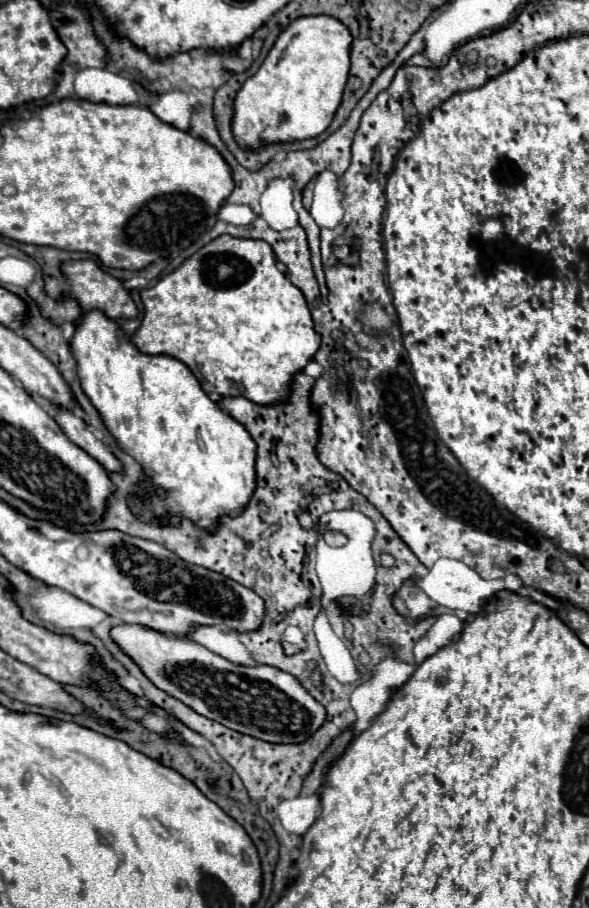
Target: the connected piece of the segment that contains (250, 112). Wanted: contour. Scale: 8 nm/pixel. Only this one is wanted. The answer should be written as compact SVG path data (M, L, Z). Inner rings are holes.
M330 15L316 17L298 17L292 21L272 45L268 57L260 65L258 73L252 75L234 99L234 119L232 131L240 147L256 149L262 141L296 141L310 139L326 131L336 109L340 107L344 85L348 81L350 71L350 49L352 49L352 33L350 29Z

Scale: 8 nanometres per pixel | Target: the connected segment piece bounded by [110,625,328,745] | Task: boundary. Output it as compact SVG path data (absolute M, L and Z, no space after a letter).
M118 625L110 635L156 687L232 731L268 743L298 745L326 723L328 715L324 705L318 703L296 677L276 667L234 665L190 639L164 635L140 625Z

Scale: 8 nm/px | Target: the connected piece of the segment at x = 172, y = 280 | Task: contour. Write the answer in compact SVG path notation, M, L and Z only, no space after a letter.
M230 235L210 241L168 277L140 293L144 319L132 343L142 353L162 353L180 359L196 375L208 395L248 397L258 405L282 405L288 401L288 393L292 393L292 377L312 361L320 347L320 335L314 331L302 291L288 281L276 263L276 255L266 241L236 239Z

